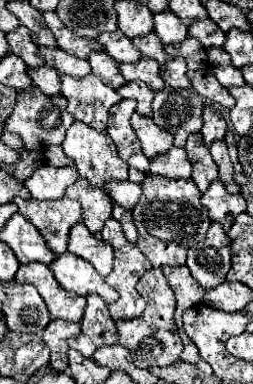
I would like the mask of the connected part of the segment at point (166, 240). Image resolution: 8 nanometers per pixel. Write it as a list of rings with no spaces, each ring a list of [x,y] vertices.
[[[145,174],[141,182],[143,194],[133,208],[133,220],[139,230],[137,246],[149,258],[153,268],[183,266],[187,250],[205,238],[211,224],[205,206],[201,206],[201,192],[193,180],[167,180],[153,174]]]

